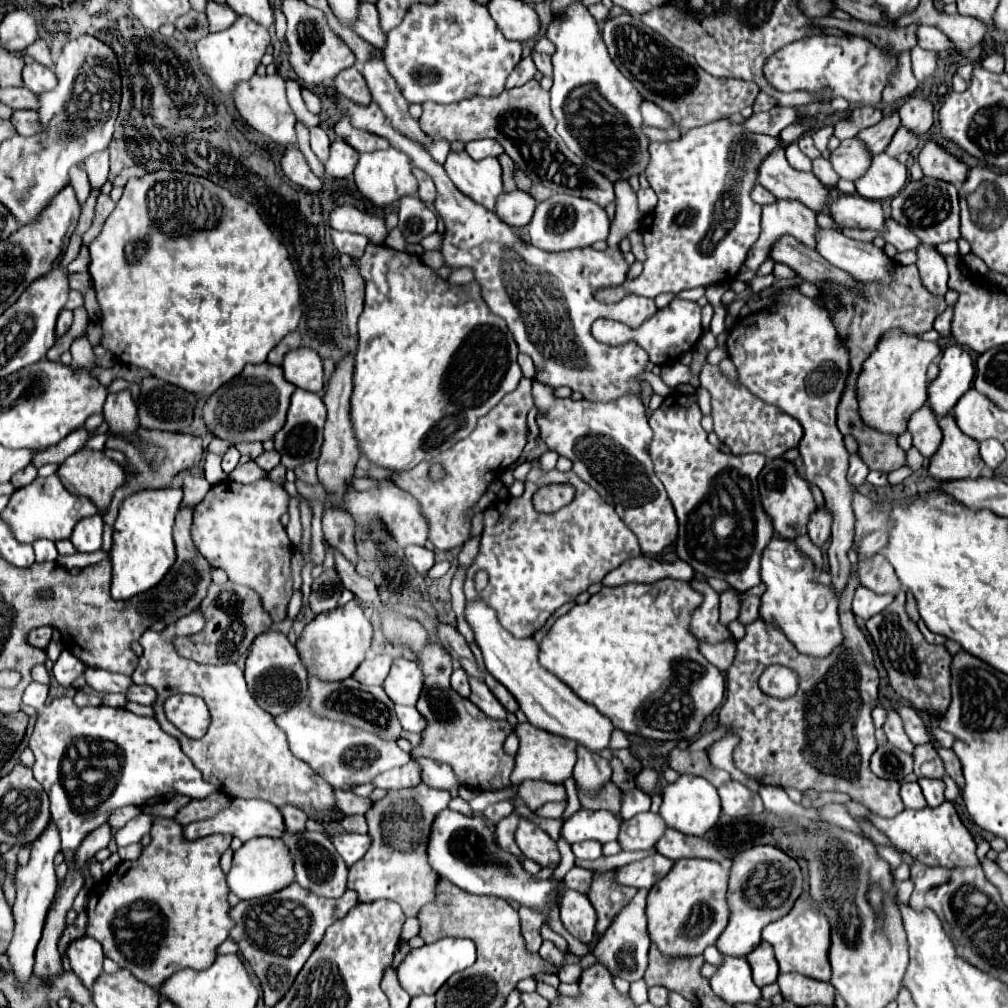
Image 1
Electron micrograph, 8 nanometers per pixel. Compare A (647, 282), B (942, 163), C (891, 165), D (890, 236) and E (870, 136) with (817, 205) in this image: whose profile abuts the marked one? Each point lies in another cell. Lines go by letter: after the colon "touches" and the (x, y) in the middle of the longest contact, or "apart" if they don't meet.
A: touches (762, 162)
B: apart
C: apart
D: apart
E: apart

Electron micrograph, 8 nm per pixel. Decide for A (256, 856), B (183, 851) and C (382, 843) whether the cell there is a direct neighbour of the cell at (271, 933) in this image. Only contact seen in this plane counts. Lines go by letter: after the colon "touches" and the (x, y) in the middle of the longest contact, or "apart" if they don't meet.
A: touches (268, 894)
B: touches (231, 920)
C: touches (355, 892)

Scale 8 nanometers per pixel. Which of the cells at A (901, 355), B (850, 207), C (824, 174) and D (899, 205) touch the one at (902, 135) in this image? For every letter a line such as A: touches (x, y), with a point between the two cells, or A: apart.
A: apart
B: apart
C: apart
D: apart

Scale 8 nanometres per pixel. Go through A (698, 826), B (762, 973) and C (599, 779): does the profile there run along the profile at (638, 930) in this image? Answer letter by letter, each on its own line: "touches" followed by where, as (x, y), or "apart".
A: apart
B: apart
C: apart

